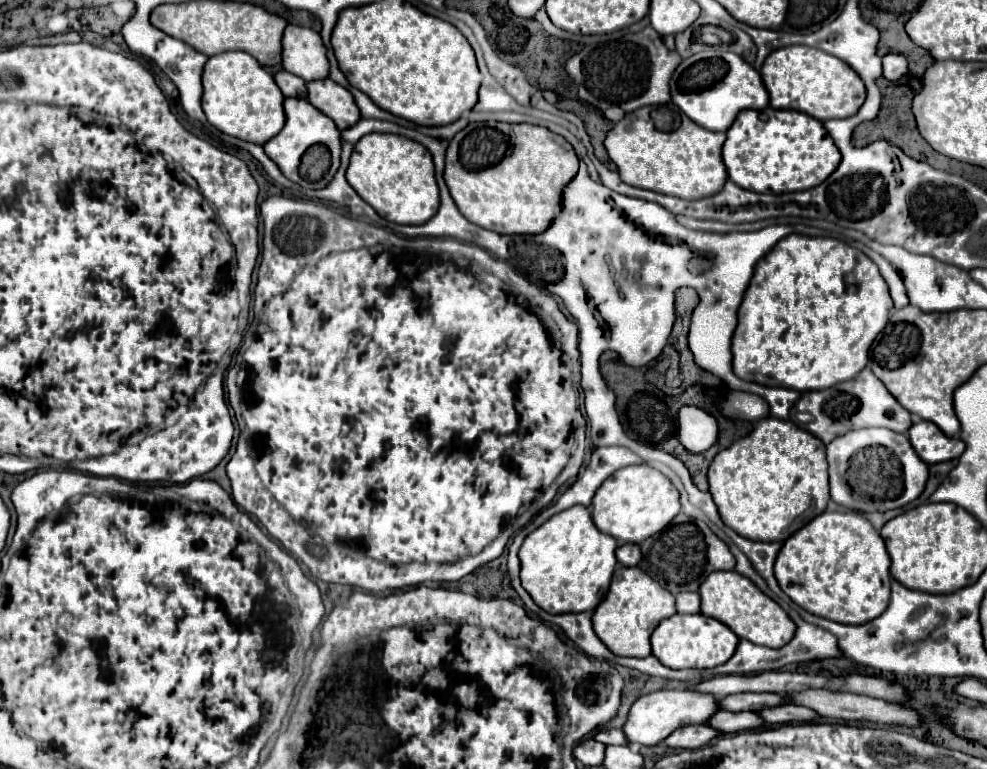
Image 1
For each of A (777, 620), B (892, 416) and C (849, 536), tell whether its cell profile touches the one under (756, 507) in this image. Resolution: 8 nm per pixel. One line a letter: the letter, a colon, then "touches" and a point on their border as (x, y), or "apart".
A: apart
B: touches (807, 431)
C: touches (803, 527)

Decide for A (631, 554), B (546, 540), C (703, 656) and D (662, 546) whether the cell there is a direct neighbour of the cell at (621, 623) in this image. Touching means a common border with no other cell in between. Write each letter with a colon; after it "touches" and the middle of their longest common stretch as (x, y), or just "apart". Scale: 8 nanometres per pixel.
A: touches (627, 565)
B: touches (608, 588)
C: touches (654, 630)
D: touches (656, 580)

